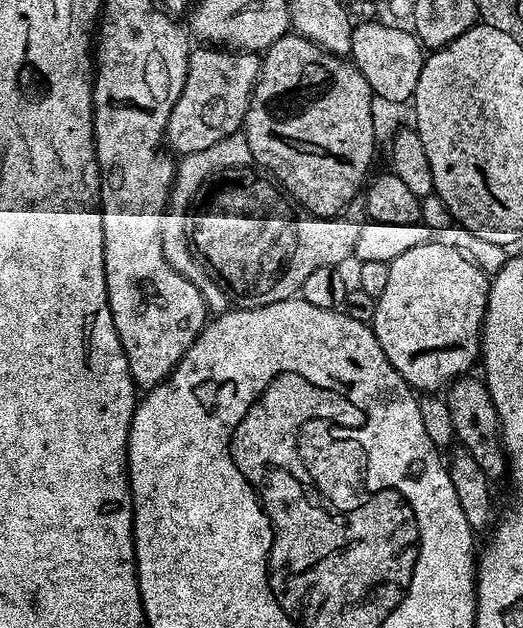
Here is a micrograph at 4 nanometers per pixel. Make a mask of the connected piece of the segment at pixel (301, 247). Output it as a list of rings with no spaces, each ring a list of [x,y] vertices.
[[[244,170],[237,171],[233,175],[236,176],[232,180],[233,188],[222,189],[213,198],[212,209],[202,213],[197,220],[195,217],[194,231],[190,236],[193,245],[198,249],[199,259],[204,262],[226,259],[236,244],[236,256],[242,263],[248,264],[249,272],[249,276],[242,277],[237,282],[236,289],[233,287],[230,292],[231,299],[239,307],[261,308],[274,302],[291,300],[299,293],[300,284],[306,282],[306,278],[314,274],[314,270],[340,266],[343,265],[343,260],[353,259],[360,234],[359,219],[355,220],[349,214],[331,218],[305,214],[271,179],[259,180],[258,177],[247,176],[246,173]]]

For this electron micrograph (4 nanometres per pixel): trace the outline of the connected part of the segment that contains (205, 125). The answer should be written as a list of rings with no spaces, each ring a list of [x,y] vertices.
[[[200,46],[188,58],[188,73],[184,79],[184,89],[172,107],[171,123],[176,124],[176,140],[180,144],[188,144],[191,151],[206,150],[214,146],[214,142],[222,142],[222,138],[232,136],[241,131],[244,115],[248,109],[248,100],[256,86],[256,77],[260,75],[261,57],[255,52],[241,50],[225,50],[220,46]]]

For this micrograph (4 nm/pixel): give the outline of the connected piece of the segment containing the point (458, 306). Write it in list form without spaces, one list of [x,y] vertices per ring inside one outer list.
[[[433,242],[426,246],[414,246],[406,254],[398,254],[388,263],[390,275],[382,294],[376,297],[376,309],[370,325],[372,333],[382,346],[382,354],[398,370],[398,374],[408,383],[409,388],[420,394],[432,394],[437,390],[447,389],[458,376],[473,371],[481,359],[480,338],[484,331],[484,315],[488,305],[488,285],[490,278],[478,266],[463,259],[454,250]]]

